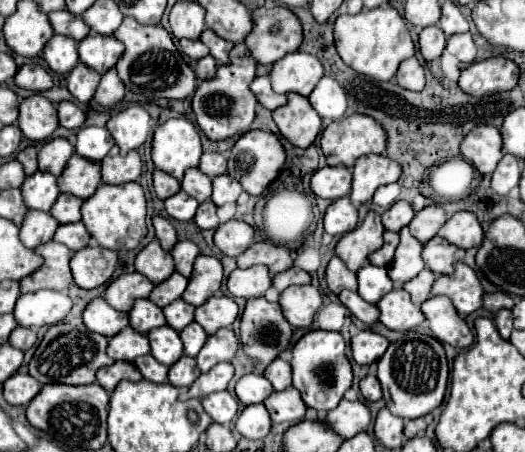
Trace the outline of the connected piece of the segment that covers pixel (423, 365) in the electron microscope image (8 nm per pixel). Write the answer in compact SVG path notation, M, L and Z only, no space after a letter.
M416 331L404 333L398 341L390 343L384 357L378 361L378 381L382 383L386 405L394 415L418 419L434 411L442 403L448 383L448 365L442 343Z

